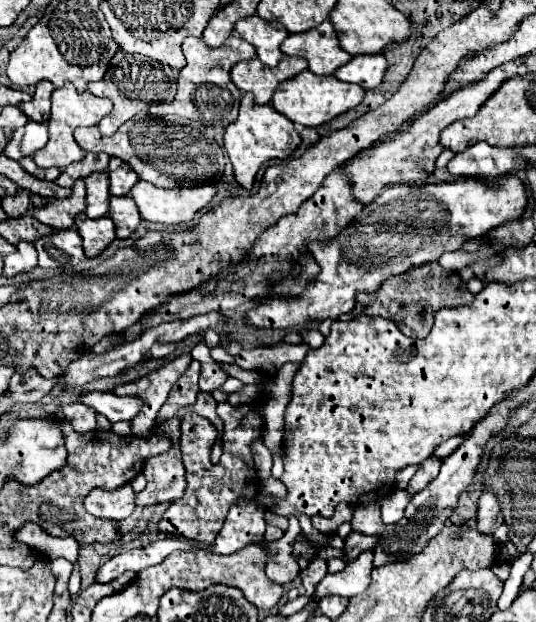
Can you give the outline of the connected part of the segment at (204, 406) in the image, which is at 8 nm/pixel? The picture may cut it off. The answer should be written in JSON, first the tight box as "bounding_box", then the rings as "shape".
{"bounding_box":[189,393,223,429],"shape":[[[199,393],[197,403],[195,403],[193,407],[189,407],[189,409],[191,409],[193,413],[203,415],[205,419],[209,419],[209,421],[215,425],[215,429],[221,429],[221,427],[223,427],[223,421],[217,417],[215,407],[217,407],[217,403],[215,403],[215,399],[211,397],[211,393]]]}

